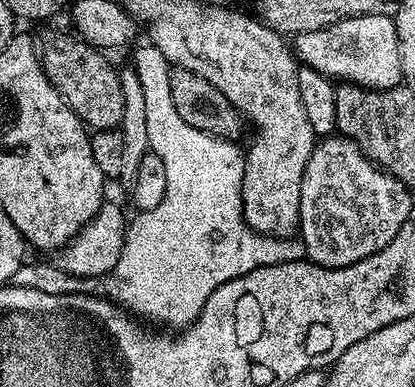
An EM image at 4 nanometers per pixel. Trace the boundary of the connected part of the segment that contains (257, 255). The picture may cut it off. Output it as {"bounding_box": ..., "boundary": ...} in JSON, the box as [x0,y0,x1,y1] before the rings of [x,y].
{"bounding_box":[75,44,303,328],"boundary":[[[151,44],[144,45],[138,45],[136,47],[138,50],[133,54],[131,68],[138,74],[139,83],[143,88],[144,103],[147,106],[147,140],[149,141],[149,149],[155,156],[159,156],[159,160],[163,160],[163,168],[167,168],[167,196],[163,196],[159,208],[140,211],[136,215],[138,218],[134,222],[132,219],[126,225],[123,252],[119,256],[115,268],[111,268],[111,272],[102,274],[100,278],[76,279],[75,285],[77,286],[75,286],[75,290],[79,294],[92,294],[96,292],[98,295],[108,298],[109,301],[117,303],[126,312],[132,312],[134,315],[142,314],[145,318],[154,318],[157,322],[166,322],[169,326],[177,326],[169,328],[184,328],[192,326],[193,321],[201,315],[201,309],[205,307],[207,300],[211,296],[211,292],[215,292],[215,288],[219,288],[239,276],[247,276],[247,272],[255,272],[255,268],[259,268],[260,266],[274,266],[280,262],[298,261],[302,257],[303,247],[300,241],[290,240],[289,238],[270,238],[252,230],[249,223],[245,221],[243,207],[241,205],[241,185],[245,179],[245,156],[242,147],[237,147],[236,145],[238,143],[236,141],[217,138],[214,134],[209,134],[205,130],[195,128],[191,124],[187,124],[187,120],[183,120],[183,116],[179,116],[179,112],[175,108],[175,100],[171,100],[170,64],[163,56],[163,52],[159,52],[159,48],[155,48]]]}

